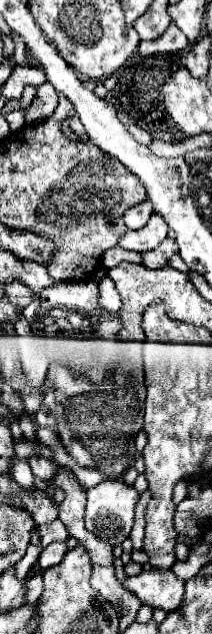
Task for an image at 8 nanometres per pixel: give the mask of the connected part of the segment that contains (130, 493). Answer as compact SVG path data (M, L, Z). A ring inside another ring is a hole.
M104 480L98 486L88 488L88 502L86 502L86 530L96 534L100 540L110 542L112 546L122 544L130 536L130 528L134 524L134 506L140 494L136 488L126 486L120 480Z

